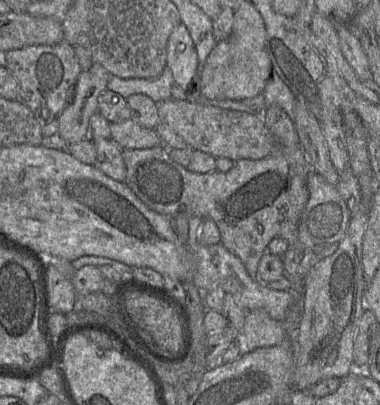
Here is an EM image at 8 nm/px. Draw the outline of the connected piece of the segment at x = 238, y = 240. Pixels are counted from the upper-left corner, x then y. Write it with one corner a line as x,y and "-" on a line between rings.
276,104
265,109
263,121
278,142
278,152
257,160
240,159
227,172
218,170
208,173
191,172
173,161
169,156
168,148
163,144
153,148
123,149
126,166
124,182
149,209
167,217
188,215
212,219
219,229
220,243
242,261
251,278
257,281
259,281
257,272
259,261
266,253
269,242
275,237
282,238
288,244
283,256
294,258
295,261
300,261
301,265
308,265
309,268
317,260
311,250
306,251
303,248
298,238
298,223
309,199
307,176
312,169
306,160
295,123

